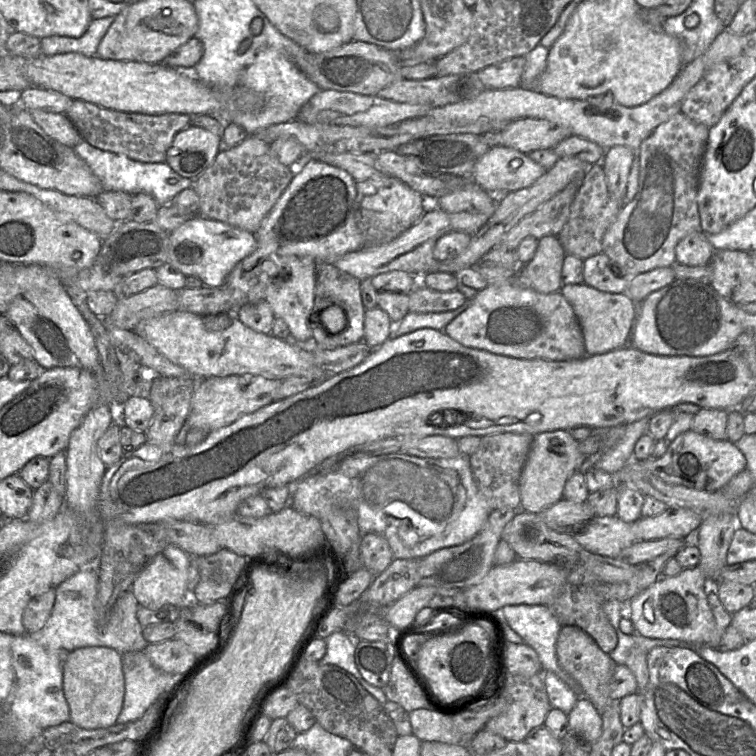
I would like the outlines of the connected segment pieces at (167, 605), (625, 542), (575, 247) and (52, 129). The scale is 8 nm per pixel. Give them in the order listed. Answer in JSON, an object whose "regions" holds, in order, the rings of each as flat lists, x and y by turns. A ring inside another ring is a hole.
{"regions":[[[169,545,162,551,155,554,145,563,132,583,131,591,138,604,153,610,160,609,168,611,169,614,167,617,170,621,174,621,176,619,176,615,178,615,181,609,195,605,196,597,193,595,193,591,189,591,187,588,188,573,192,559,193,557,189,553,177,545]],[[617,515,594,517,573,533,575,540,587,551,608,558,618,558,620,553,637,540,632,533,633,523,621,520]],[[602,163,591,165,571,204,569,218,557,235,565,254,576,256,583,261,591,256,604,254,602,252,603,236,617,219,623,205,624,203,619,203,610,194]],[[39,109,28,112,43,131,59,143,74,148,82,139,80,132,65,114]]]}

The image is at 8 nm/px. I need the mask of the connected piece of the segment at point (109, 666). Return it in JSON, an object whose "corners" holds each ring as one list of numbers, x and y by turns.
{"corners":[[100,646,70,651,63,662,63,692,72,723,88,730,114,725,122,710,125,693,122,654]]}

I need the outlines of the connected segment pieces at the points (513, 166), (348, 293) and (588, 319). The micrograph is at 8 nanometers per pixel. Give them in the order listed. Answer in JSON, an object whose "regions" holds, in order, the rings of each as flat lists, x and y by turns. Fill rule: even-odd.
{"regions":[[[494,146,476,162,473,179,488,192,501,194,524,189,546,172,528,154,510,147]],[[320,264,317,266,315,298,313,308,309,315,309,327,312,332,311,339,313,339,321,349,332,350,363,341,365,311,361,299,361,281,336,268,334,264],[331,305,341,307,347,317,346,327,336,334,330,334,325,331,320,321,321,313]],[[586,283,563,285,560,292,572,306,579,321,586,355,604,354,628,345,637,320,637,306,626,292,602,292]]]}

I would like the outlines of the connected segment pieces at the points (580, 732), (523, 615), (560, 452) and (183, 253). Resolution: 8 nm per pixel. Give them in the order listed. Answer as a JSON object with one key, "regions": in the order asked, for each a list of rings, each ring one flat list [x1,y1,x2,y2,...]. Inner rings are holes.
{"regions":[[[581,695,568,714,569,730,586,743,593,744,602,734,602,716,593,703]],[[509,605,500,611,525,644,537,652,544,672,561,667,557,658,556,643,563,626,548,605]],[[567,430,544,432,534,437,520,479,521,509,539,513,563,498,568,479,585,461,579,442]],[[196,216,169,232,168,263,186,276,199,277,206,286,220,287,235,265,256,248,253,233,230,224]]]}

